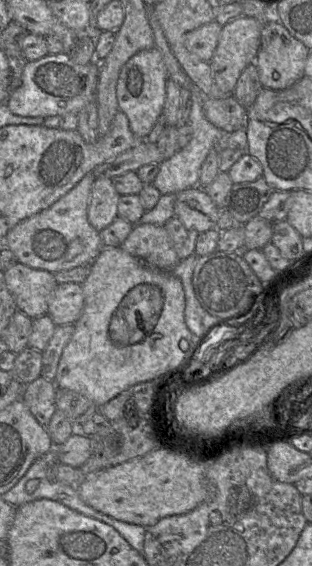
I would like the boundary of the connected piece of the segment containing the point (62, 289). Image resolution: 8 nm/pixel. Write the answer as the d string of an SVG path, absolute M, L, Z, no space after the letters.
M77 283L57 284L48 302L48 314L56 326L74 324L84 307L82 286Z

